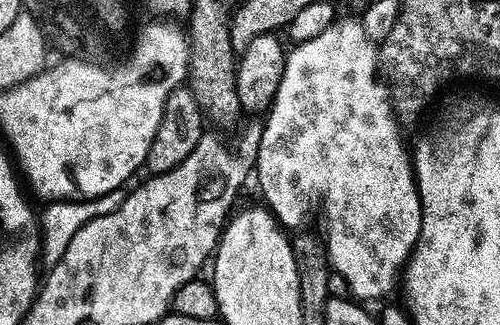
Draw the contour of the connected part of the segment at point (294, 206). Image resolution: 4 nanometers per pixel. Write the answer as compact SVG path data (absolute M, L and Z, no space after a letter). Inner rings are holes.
M341 19L334 26L330 26L330 30L326 30L326 34L314 38L314 42L297 44L287 53L282 86L278 90L275 103L272 104L266 116L262 146L258 154L254 176L255 179L260 179L260 192L264 195L265 200L263 203L285 229L293 230L292 228L302 227L312 212L312 204L316 204L320 200L321 206L324 207L324 232L328 235L326 255L331 271L335 275L337 272L348 283L349 290L353 292L349 293L360 302L380 300L383 296L390 295L395 288L397 291L402 280L402 273L408 267L408 261L412 259L412 254L416 251L416 243L419 242L422 234L424 207L420 201L420 189L416 183L414 162L409 151L407 154L404 150L404 136L400 133L400 127L402 124L392 102L392 89L382 79L381 49L378 47L377 41L369 36L367 27L361 21L359 24L356 20Z

